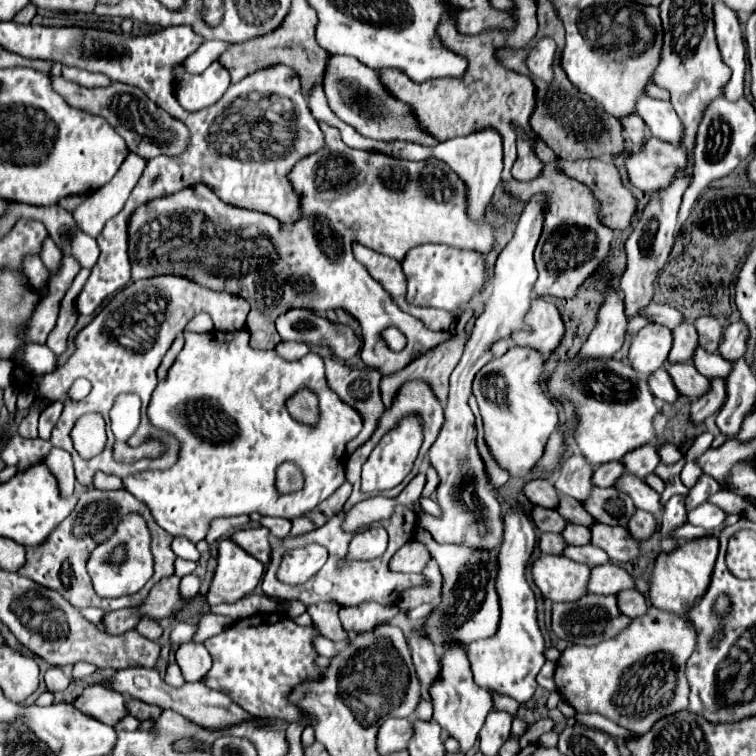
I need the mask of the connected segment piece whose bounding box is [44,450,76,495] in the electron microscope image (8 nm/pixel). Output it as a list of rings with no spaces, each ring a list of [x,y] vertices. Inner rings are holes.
[[[51,450],[45,457],[44,462],[52,469],[54,477],[58,477],[60,491],[64,491],[66,495],[72,495],[72,489],[74,489],[74,483],[76,483],[72,457],[64,450]],[[62,455],[64,455],[64,460],[62,460]]]

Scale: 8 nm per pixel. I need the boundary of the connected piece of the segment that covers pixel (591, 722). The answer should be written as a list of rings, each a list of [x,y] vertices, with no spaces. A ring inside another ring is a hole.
[[[597,713],[575,714],[575,719],[578,723],[586,725],[588,727],[602,730],[614,738],[622,738],[624,740],[629,739],[635,733],[629,732],[627,729],[620,727],[616,723],[606,719],[605,717]]]

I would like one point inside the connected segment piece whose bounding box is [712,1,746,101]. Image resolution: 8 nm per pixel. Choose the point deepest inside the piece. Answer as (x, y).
(728, 34)

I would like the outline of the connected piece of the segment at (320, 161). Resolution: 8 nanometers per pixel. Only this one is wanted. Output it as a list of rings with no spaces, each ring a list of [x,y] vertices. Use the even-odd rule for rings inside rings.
[[[326,123],[320,127],[324,131],[324,147],[300,159],[288,173],[290,185],[300,199],[300,221],[282,225],[270,215],[250,211],[224,215],[224,205],[218,205],[216,195],[206,185],[194,185],[172,193],[170,201],[168,197],[160,197],[132,211],[128,217],[128,259],[134,281],[164,273],[180,273],[204,287],[242,295],[252,307],[246,327],[254,349],[276,349],[282,339],[272,325],[276,317],[288,309],[346,309],[354,315],[364,335],[360,357],[370,369],[352,369],[326,357],[328,385],[344,403],[352,405],[364,421],[360,437],[348,443],[348,451],[352,451],[370,439],[384,413],[378,387],[380,375],[388,377],[402,371],[414,359],[454,337],[452,333],[430,331],[422,321],[400,311],[392,297],[370,277],[366,267],[354,259],[352,243],[362,243],[402,261],[410,245],[444,243],[486,253],[494,239],[486,219],[476,225],[466,217],[466,205],[460,201],[460,197],[464,197],[464,183],[458,181],[448,165],[436,159],[420,163],[358,151],[348,147],[336,129]],[[262,233],[272,241],[274,257],[270,257],[270,253],[266,253],[266,257],[262,255]],[[220,265],[248,265],[248,269],[230,277],[222,273]],[[336,269],[340,269],[340,283],[336,283],[334,277]],[[388,325],[398,327],[408,337],[404,351],[392,353],[384,349],[380,329]]]

